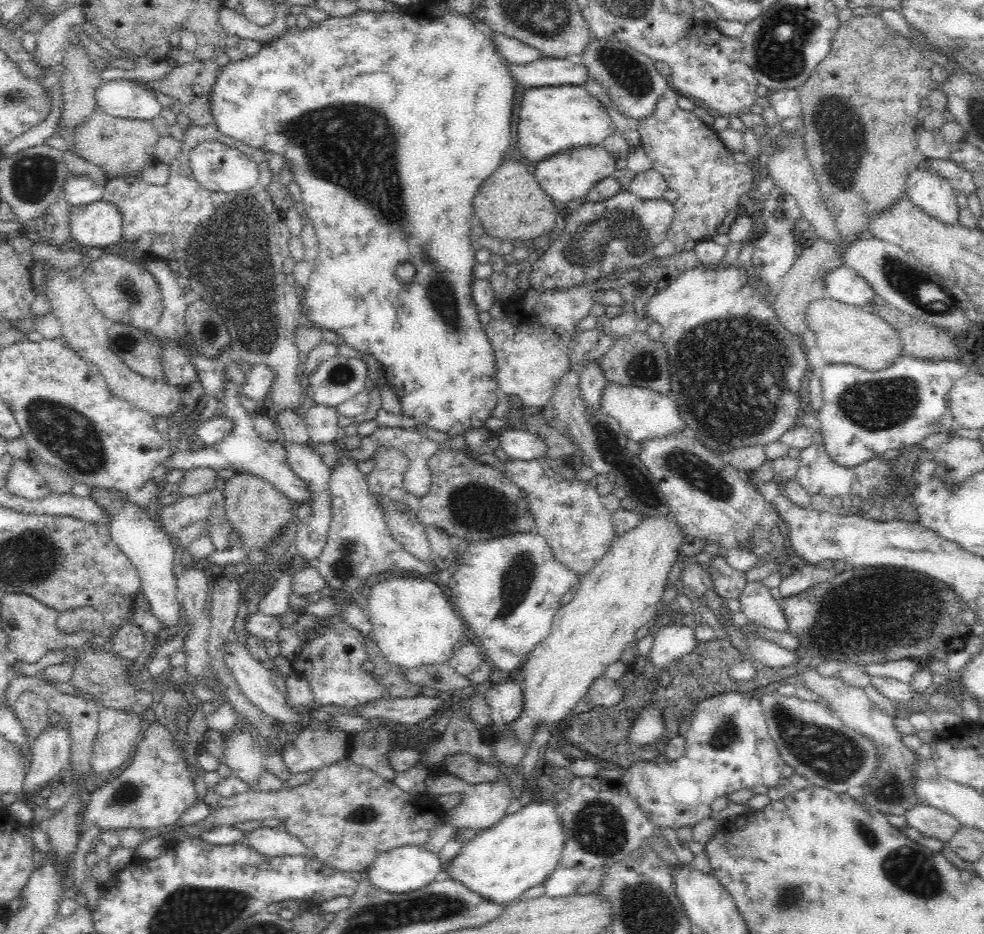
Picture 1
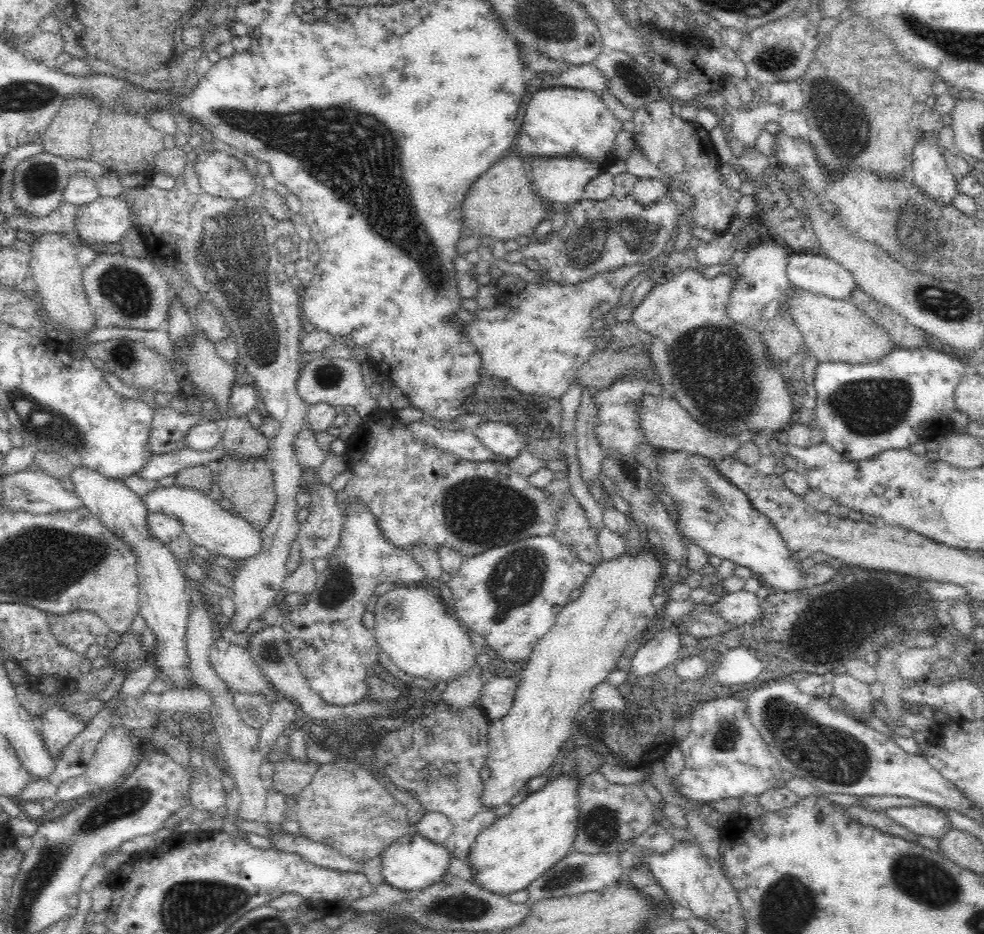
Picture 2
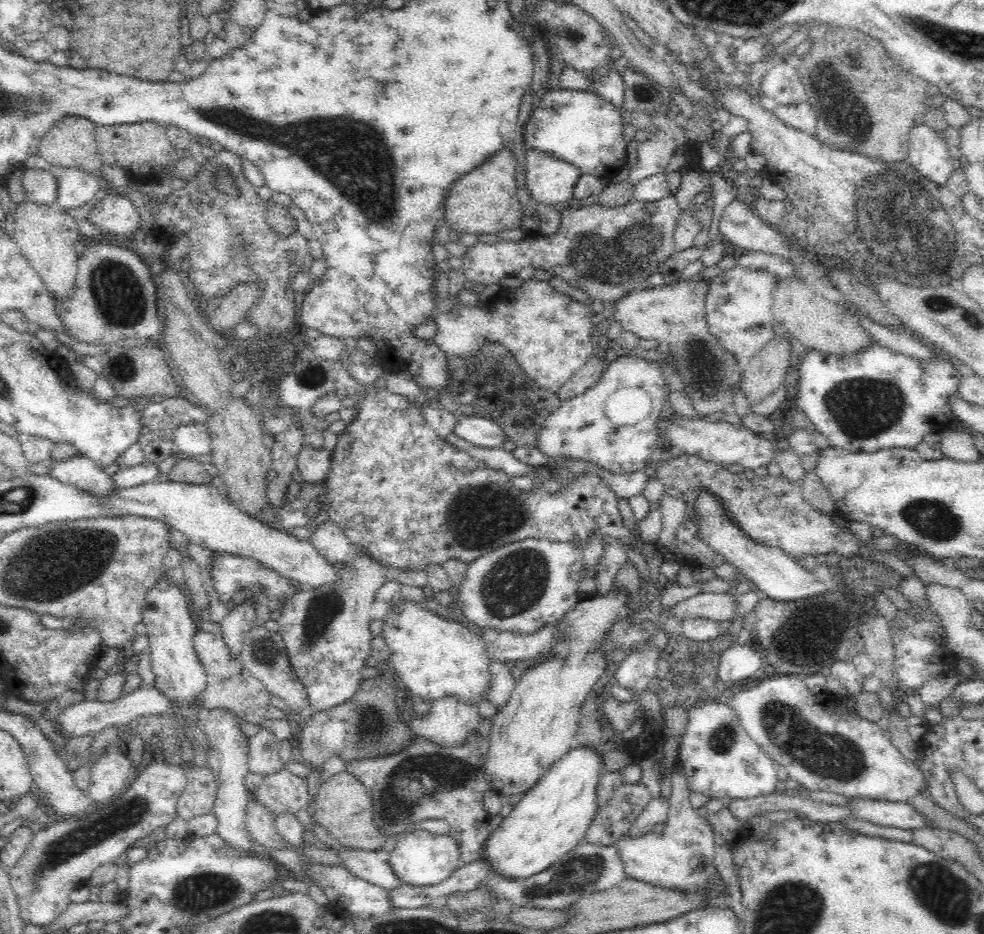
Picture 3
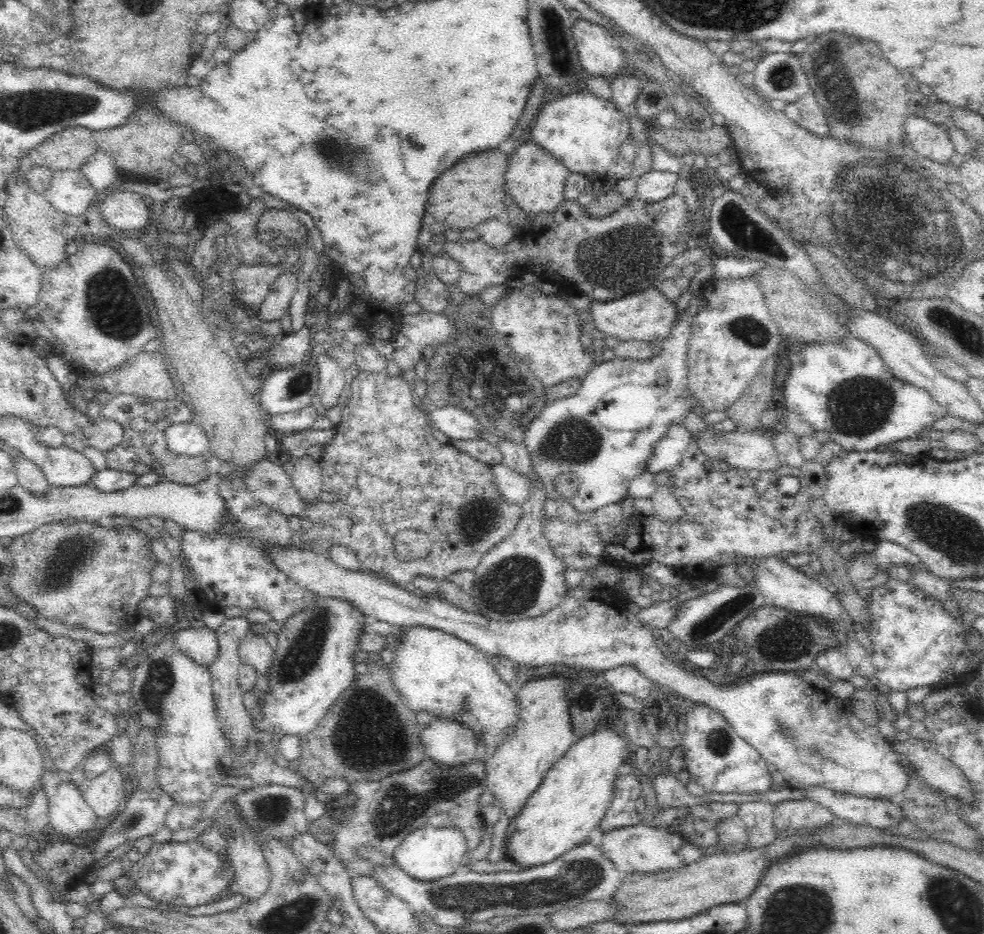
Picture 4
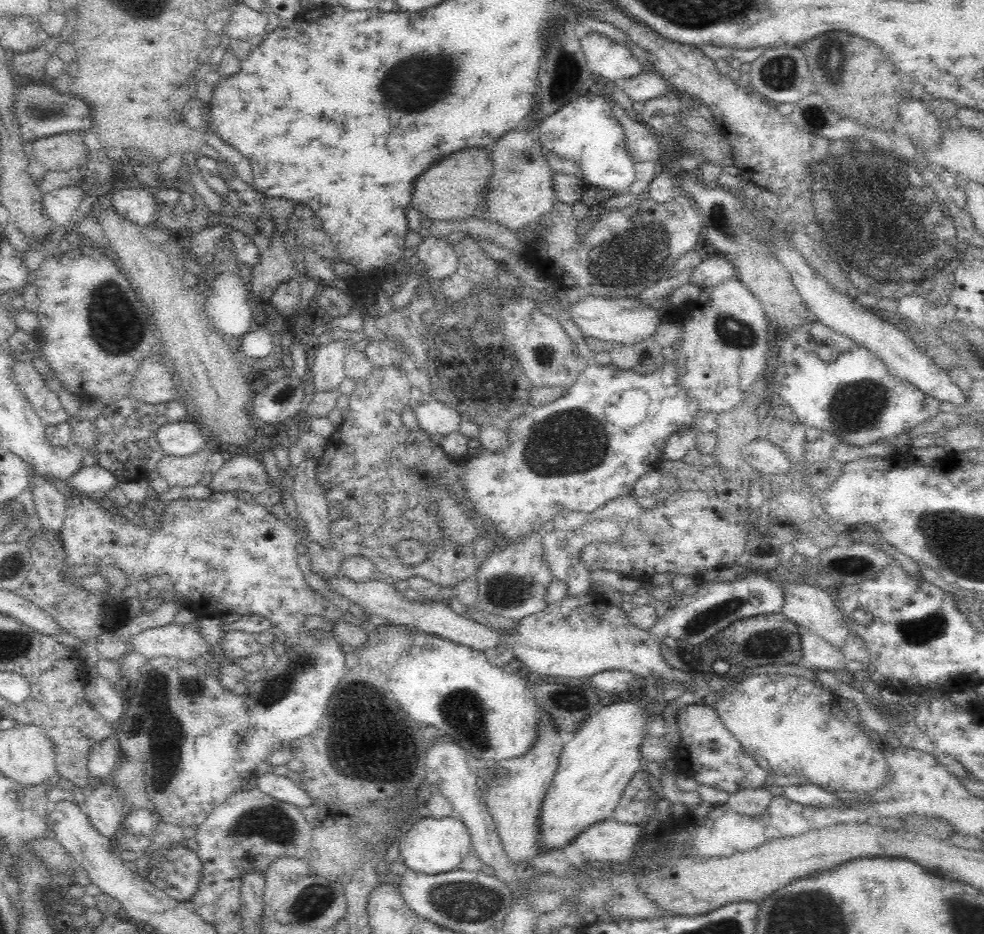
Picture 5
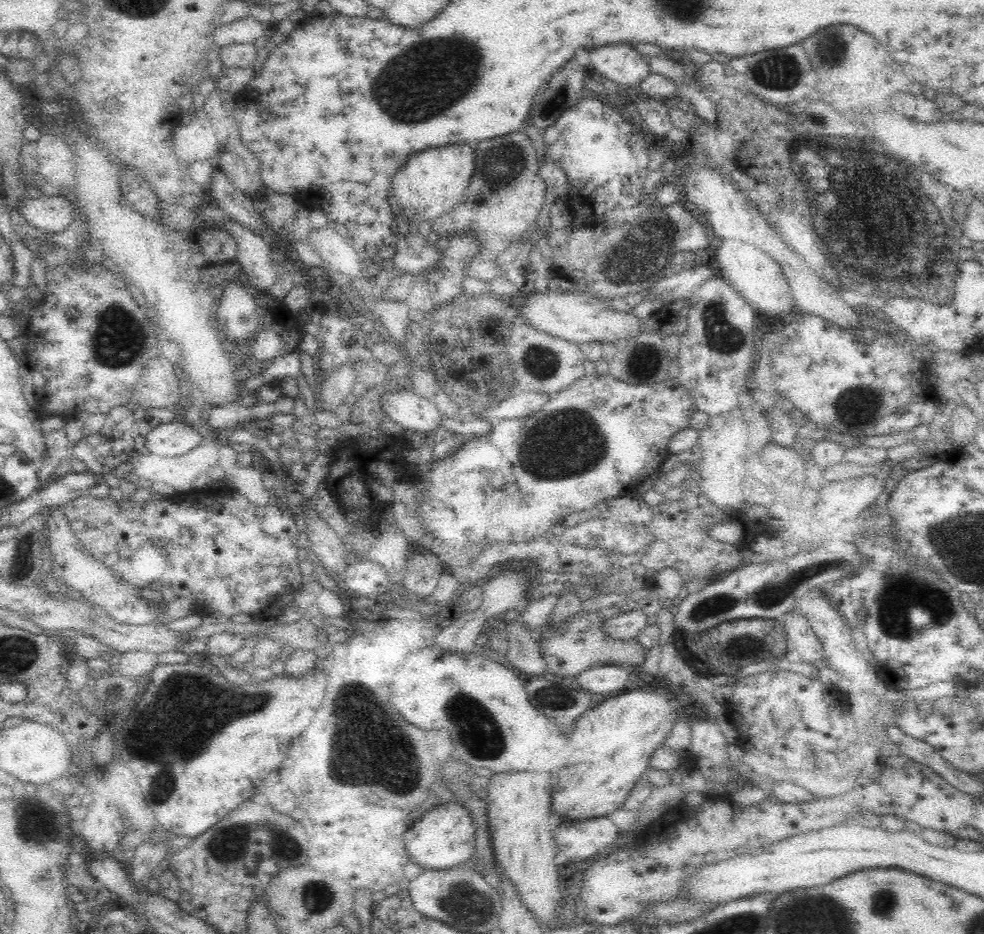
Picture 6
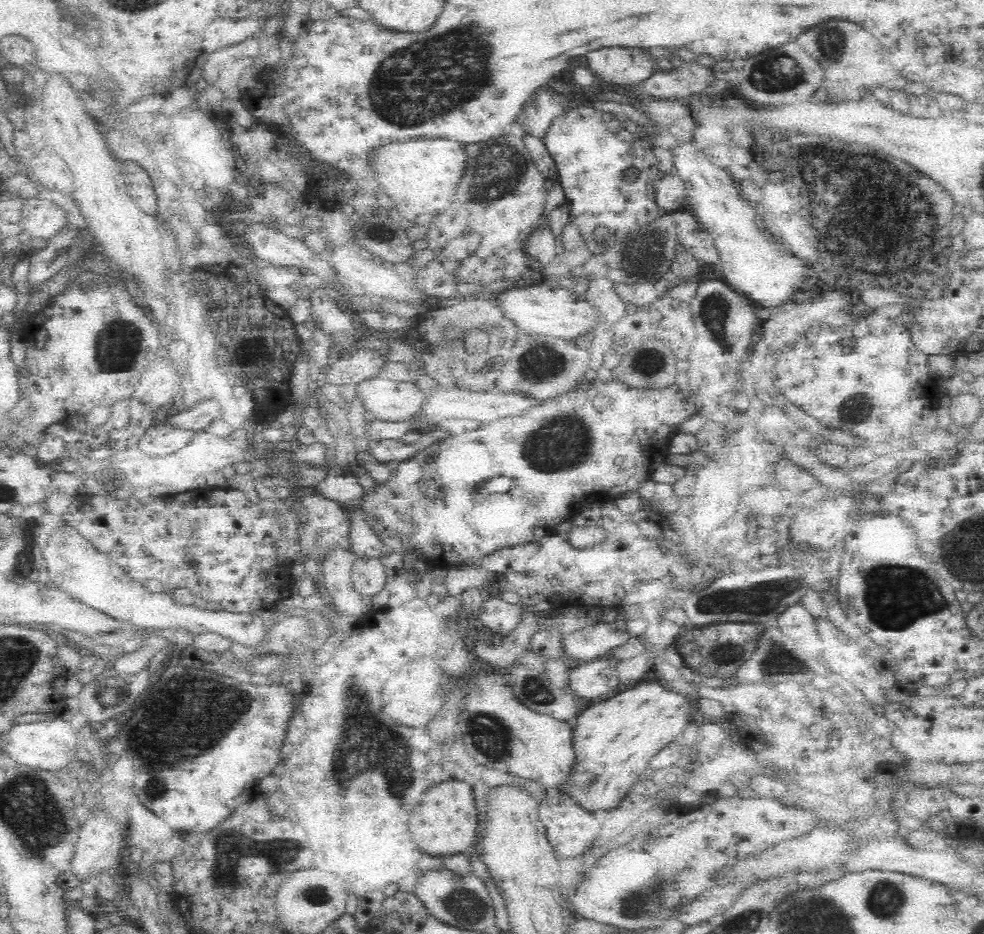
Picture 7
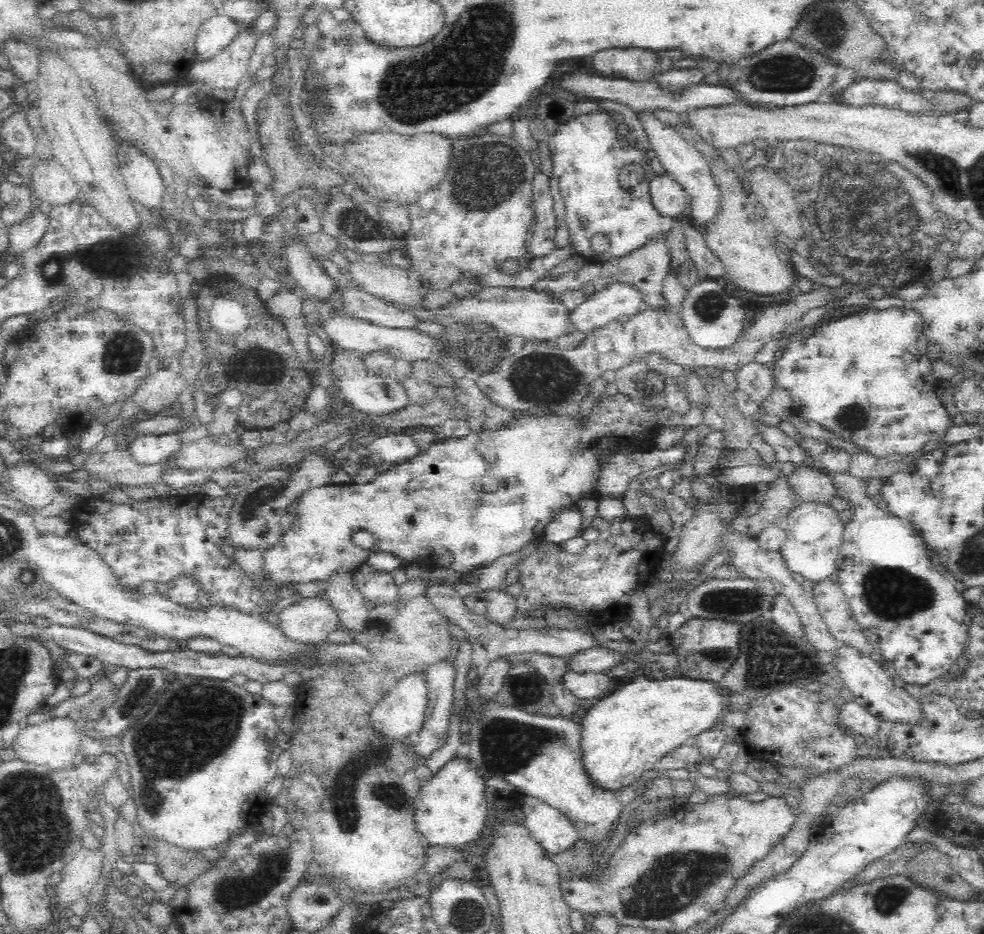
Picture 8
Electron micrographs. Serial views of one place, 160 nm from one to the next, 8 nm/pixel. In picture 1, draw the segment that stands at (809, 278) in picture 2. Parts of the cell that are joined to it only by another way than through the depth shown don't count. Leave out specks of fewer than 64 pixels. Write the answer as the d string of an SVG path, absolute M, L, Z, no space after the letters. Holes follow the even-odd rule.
M844 264L824 274L824 290L831 299L847 305L868 307L870 302L885 303L872 291L868 281L862 279L853 268Z

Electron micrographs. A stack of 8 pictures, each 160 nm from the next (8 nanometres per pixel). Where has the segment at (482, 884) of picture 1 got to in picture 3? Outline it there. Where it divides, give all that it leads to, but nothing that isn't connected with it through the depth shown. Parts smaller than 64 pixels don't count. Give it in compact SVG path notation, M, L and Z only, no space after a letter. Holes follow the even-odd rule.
M574 745L525 792L511 813L486 839L484 859L496 873L508 878L528 878L550 868L554 861L583 841L597 813L596 789L604 771L601 753L591 746Z

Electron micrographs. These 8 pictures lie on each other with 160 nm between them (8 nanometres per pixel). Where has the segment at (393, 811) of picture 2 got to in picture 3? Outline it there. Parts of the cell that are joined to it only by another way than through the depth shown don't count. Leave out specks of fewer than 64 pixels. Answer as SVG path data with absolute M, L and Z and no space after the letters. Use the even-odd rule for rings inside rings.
M348 771L335 774L319 786L315 812L318 824L325 826L329 834L337 838L337 842L342 842L346 848L378 852L385 843L386 837L376 829L370 815L372 801L368 797L368 790Z

